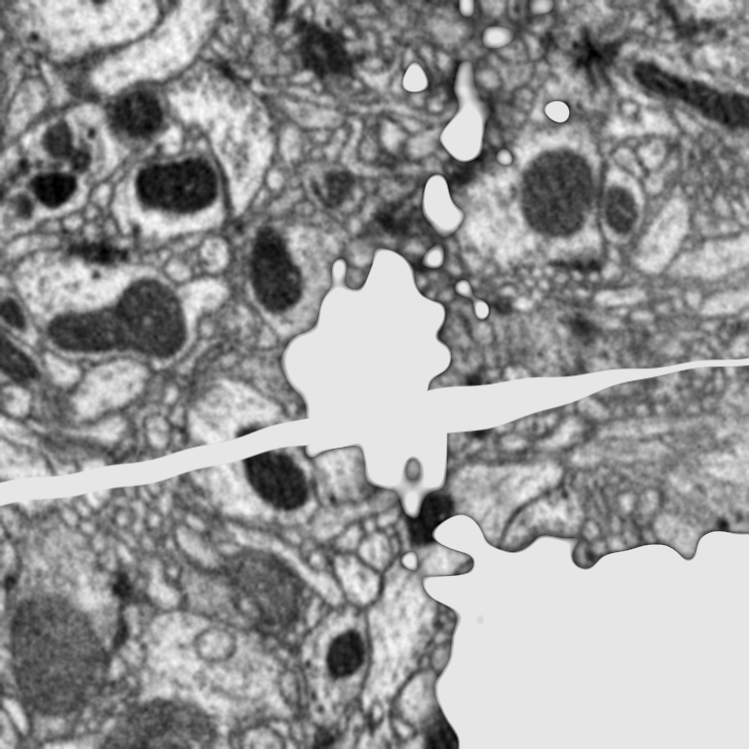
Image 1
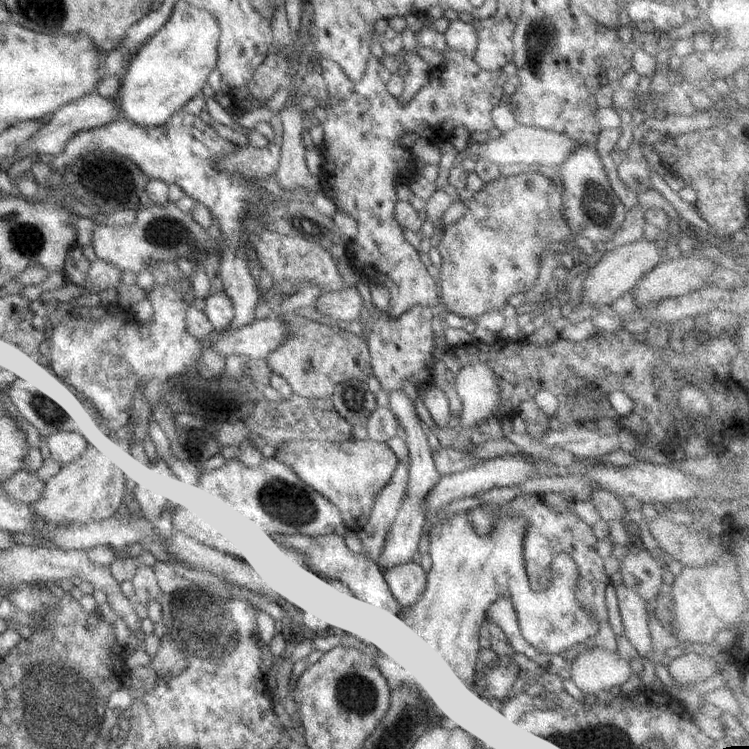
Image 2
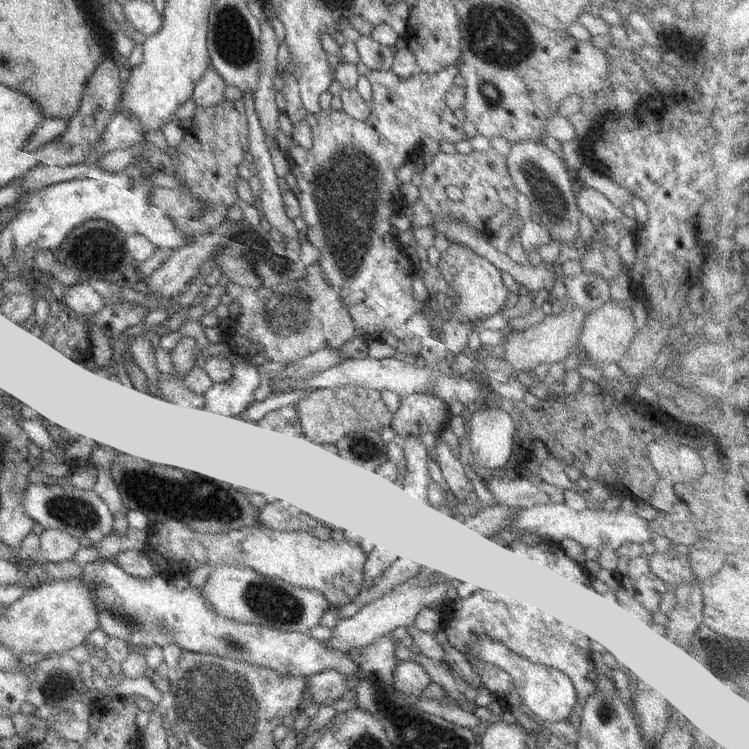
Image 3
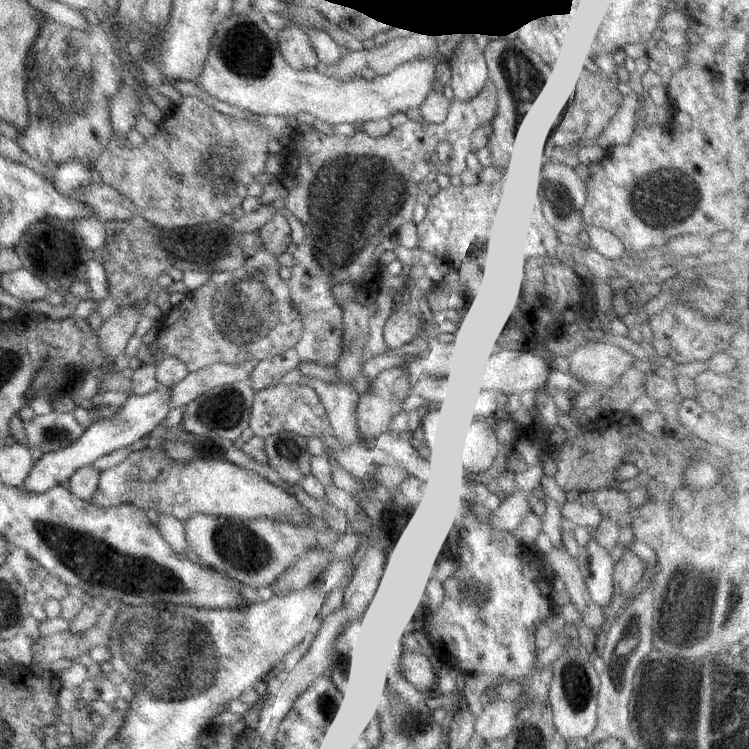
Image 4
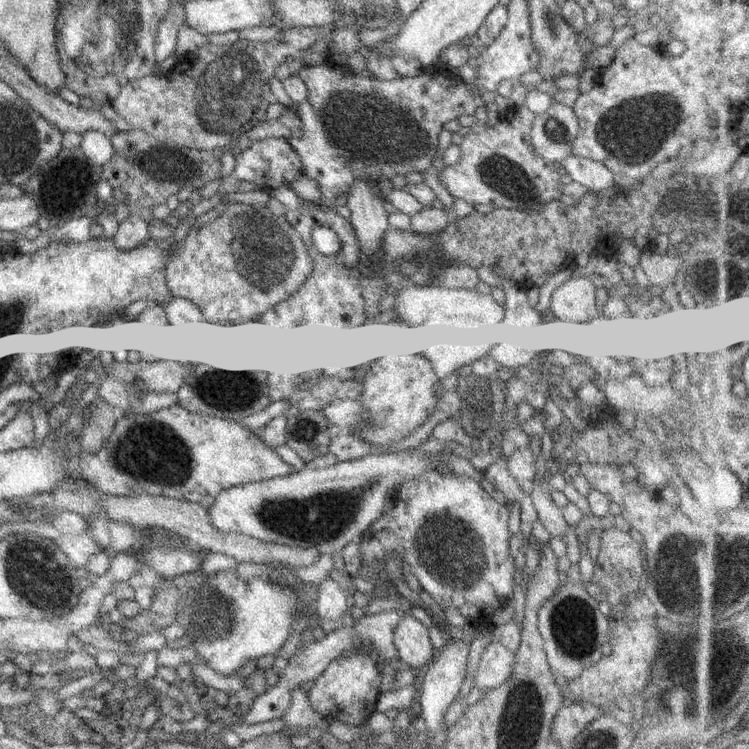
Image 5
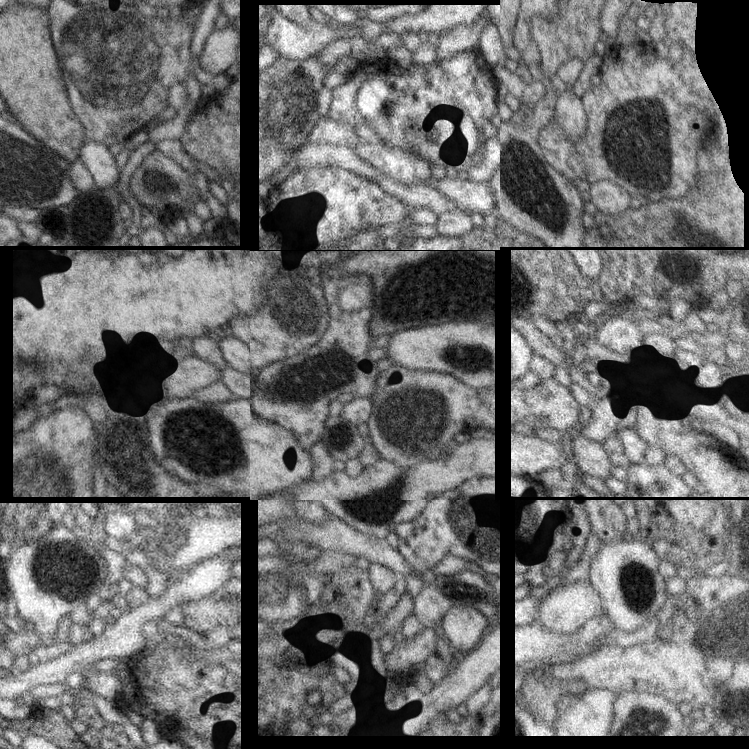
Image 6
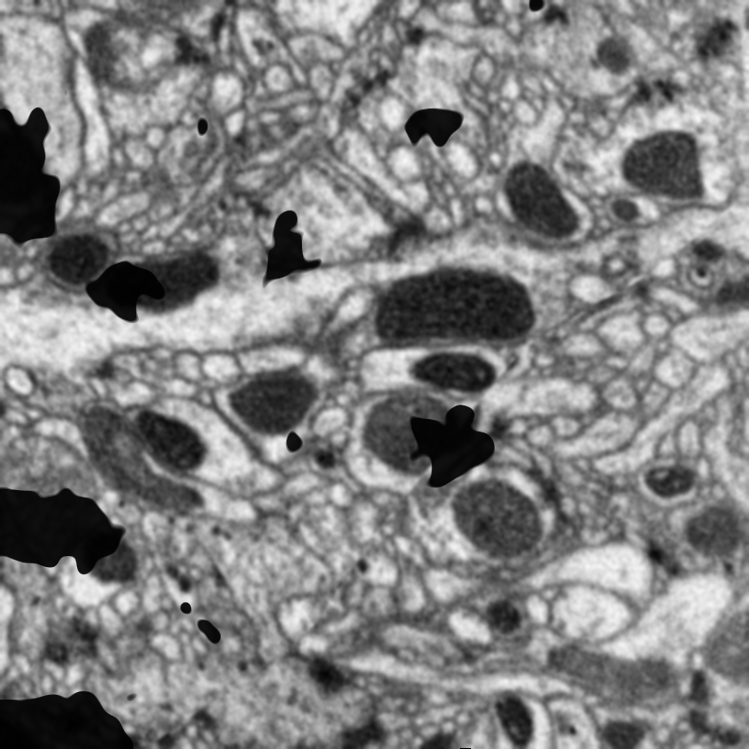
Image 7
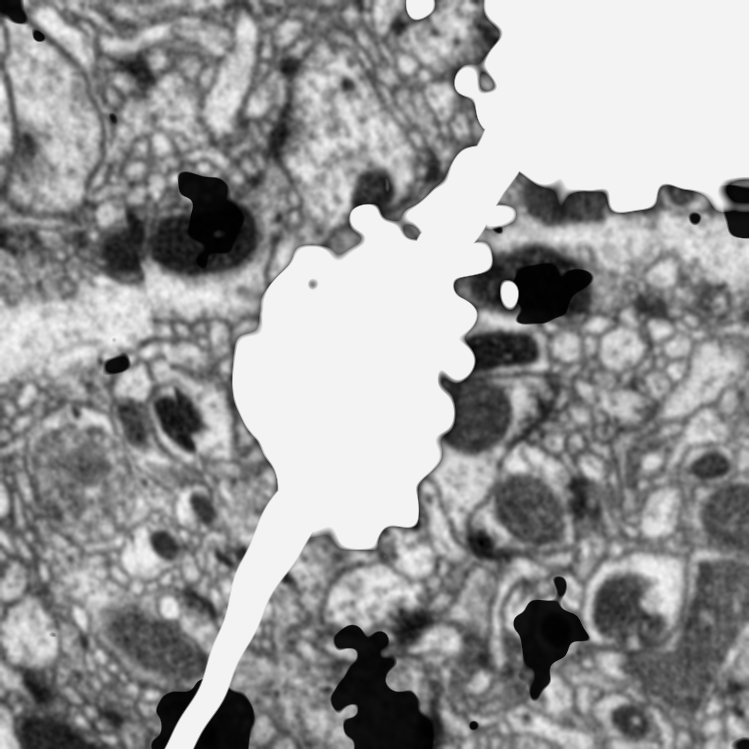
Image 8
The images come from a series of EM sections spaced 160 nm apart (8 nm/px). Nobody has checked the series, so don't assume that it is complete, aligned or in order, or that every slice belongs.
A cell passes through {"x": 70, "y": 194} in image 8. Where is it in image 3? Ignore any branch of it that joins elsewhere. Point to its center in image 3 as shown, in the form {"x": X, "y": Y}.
{"x": 41, "y": 37}

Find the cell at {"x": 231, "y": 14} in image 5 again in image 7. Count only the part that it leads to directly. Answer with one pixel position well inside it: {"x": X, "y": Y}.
{"x": 227, "y": 90}

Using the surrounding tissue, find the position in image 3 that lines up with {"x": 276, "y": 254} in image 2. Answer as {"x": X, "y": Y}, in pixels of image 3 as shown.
{"x": 275, "y": 310}

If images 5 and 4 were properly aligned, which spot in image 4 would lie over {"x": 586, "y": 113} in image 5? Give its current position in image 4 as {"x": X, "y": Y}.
{"x": 598, "y": 171}

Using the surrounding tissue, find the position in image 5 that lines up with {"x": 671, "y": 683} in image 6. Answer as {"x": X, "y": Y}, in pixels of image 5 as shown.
{"x": 617, "y": 707}

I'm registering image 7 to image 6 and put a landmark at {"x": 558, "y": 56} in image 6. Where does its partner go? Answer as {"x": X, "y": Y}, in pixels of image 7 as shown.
{"x": 564, "y": 85}

